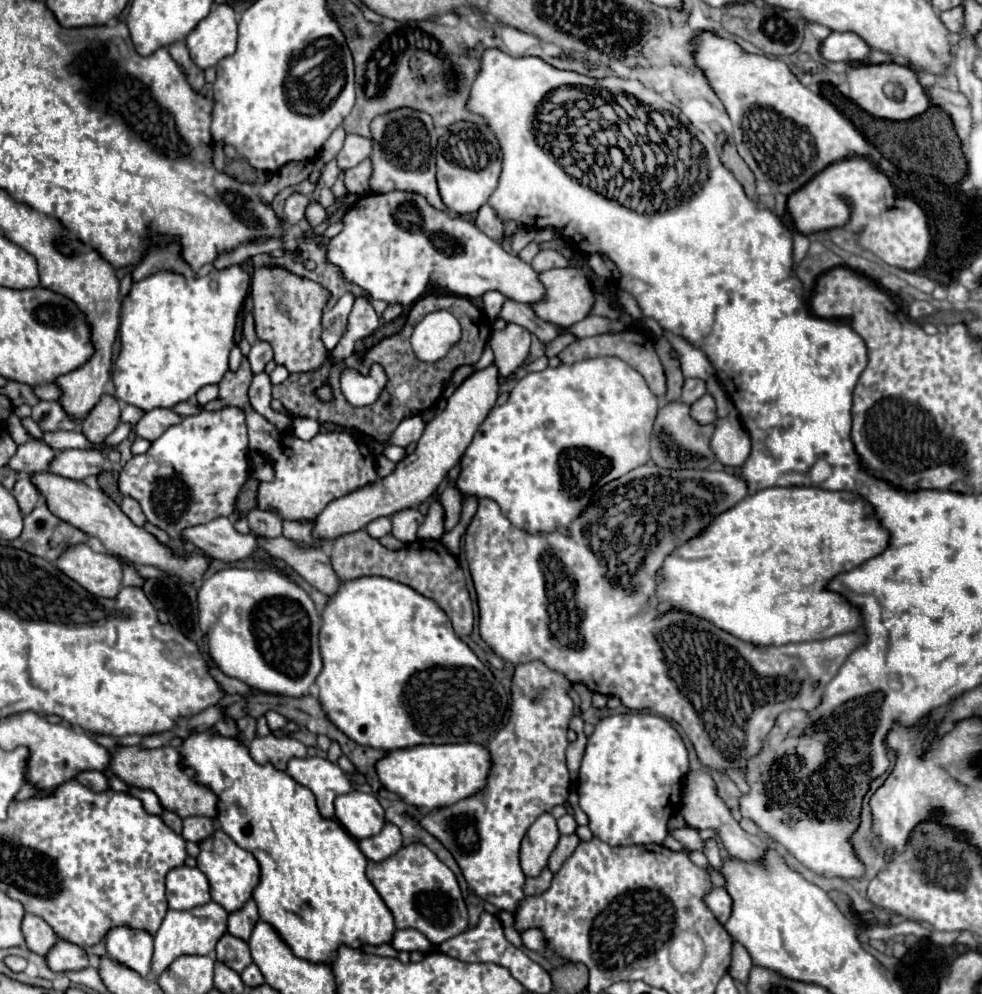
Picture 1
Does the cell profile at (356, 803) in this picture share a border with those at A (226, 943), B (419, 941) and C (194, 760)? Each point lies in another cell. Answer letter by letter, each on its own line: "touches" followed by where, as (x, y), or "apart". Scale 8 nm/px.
A: apart
B: apart
C: touches (345, 829)

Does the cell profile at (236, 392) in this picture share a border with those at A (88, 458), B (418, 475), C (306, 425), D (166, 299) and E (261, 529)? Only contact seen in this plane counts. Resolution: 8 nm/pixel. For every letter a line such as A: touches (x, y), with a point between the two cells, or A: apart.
A: apart
B: touches (333, 501)
C: touches (303, 439)
D: touches (222, 377)
E: touches (275, 514)

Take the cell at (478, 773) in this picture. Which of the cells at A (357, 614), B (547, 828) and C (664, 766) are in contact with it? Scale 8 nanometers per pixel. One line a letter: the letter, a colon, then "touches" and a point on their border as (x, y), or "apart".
A: touches (437, 744)
B: apart
C: apart

